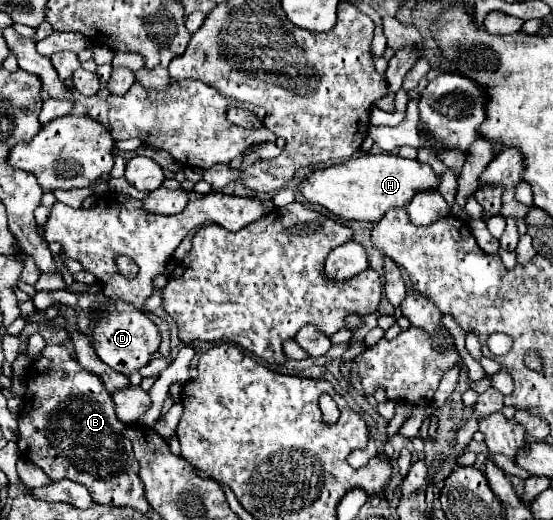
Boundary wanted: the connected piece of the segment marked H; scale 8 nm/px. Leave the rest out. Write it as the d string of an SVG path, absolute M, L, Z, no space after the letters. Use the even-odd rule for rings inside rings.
M366 153L356 159L348 159L342 165L332 165L310 173L300 181L298 191L306 201L326 207L330 213L346 221L370 221L378 223L382 213L392 207L406 207L412 197L426 189L436 189L438 179L428 165L416 159L402 159L390 153Z

